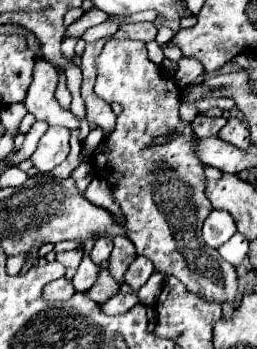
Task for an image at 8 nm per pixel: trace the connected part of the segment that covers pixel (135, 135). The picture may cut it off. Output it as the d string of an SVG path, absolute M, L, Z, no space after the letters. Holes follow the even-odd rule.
M111 39L97 57L95 95L123 107L115 129L99 143L93 159L97 175L111 185L113 199L127 219L129 239L135 243L137 253L149 257L155 271L175 275L193 295L211 303L235 305L239 295L235 267L219 251L203 247L201 227L213 211L205 195L207 165L197 157L197 137L191 123L179 117L181 91L177 83L147 59L143 41ZM171 129L181 135L175 141L157 145L155 139Z

